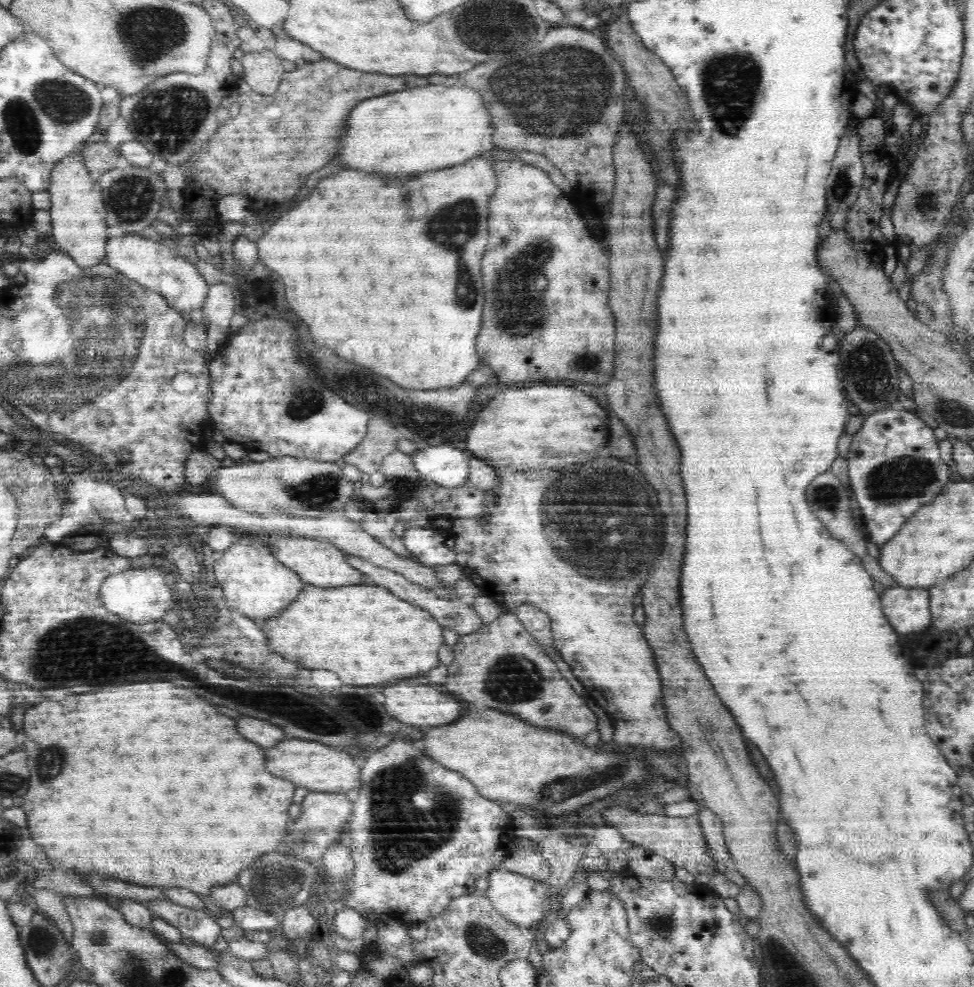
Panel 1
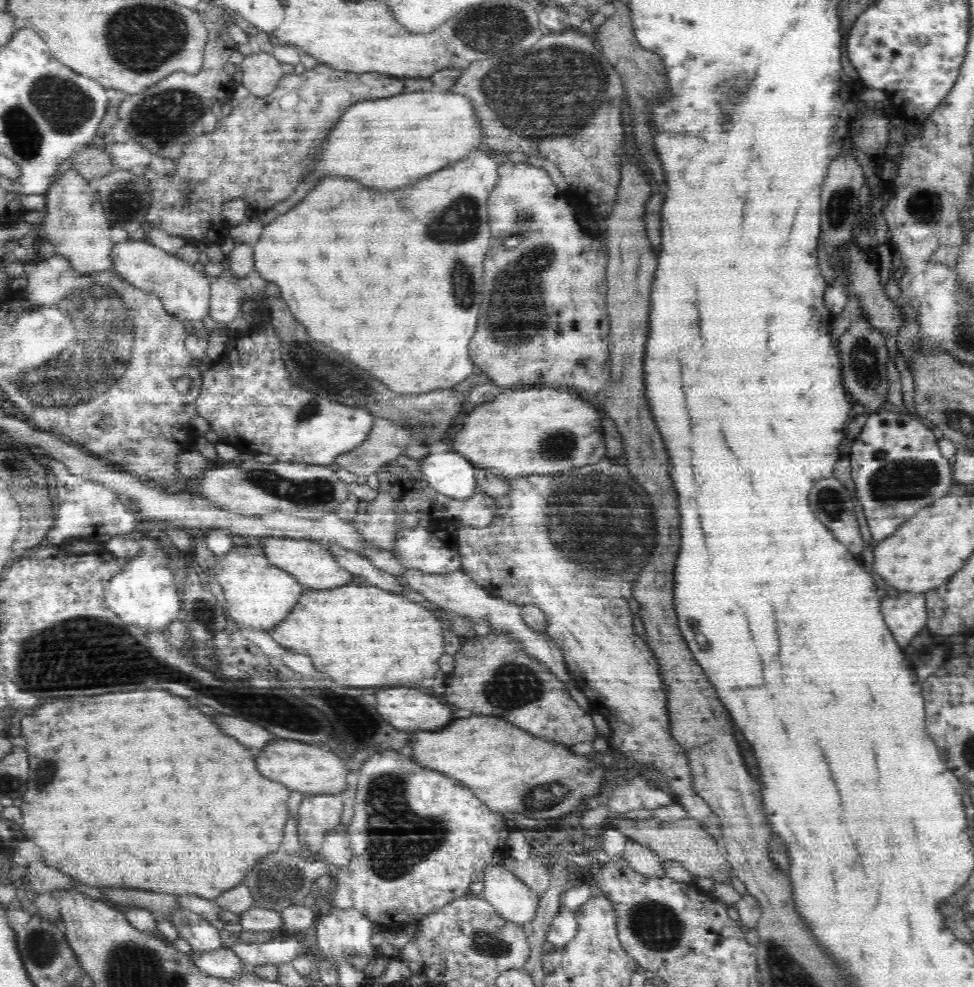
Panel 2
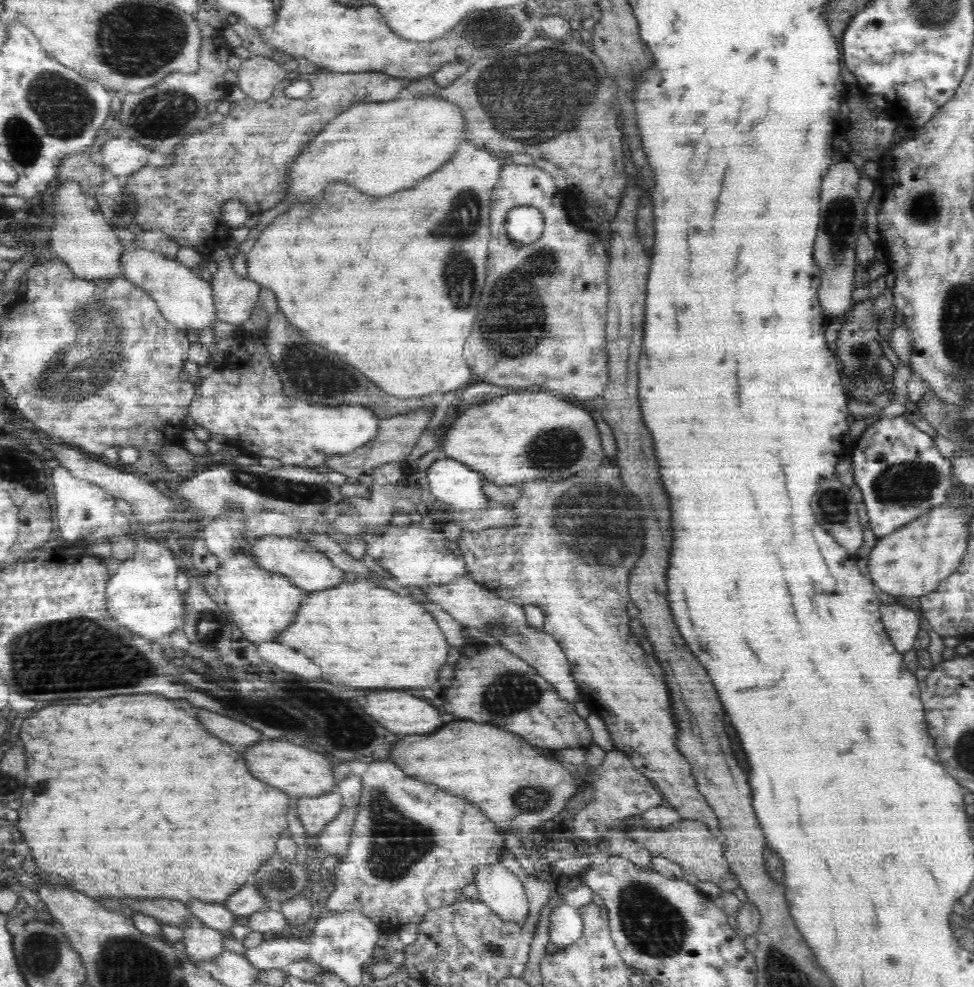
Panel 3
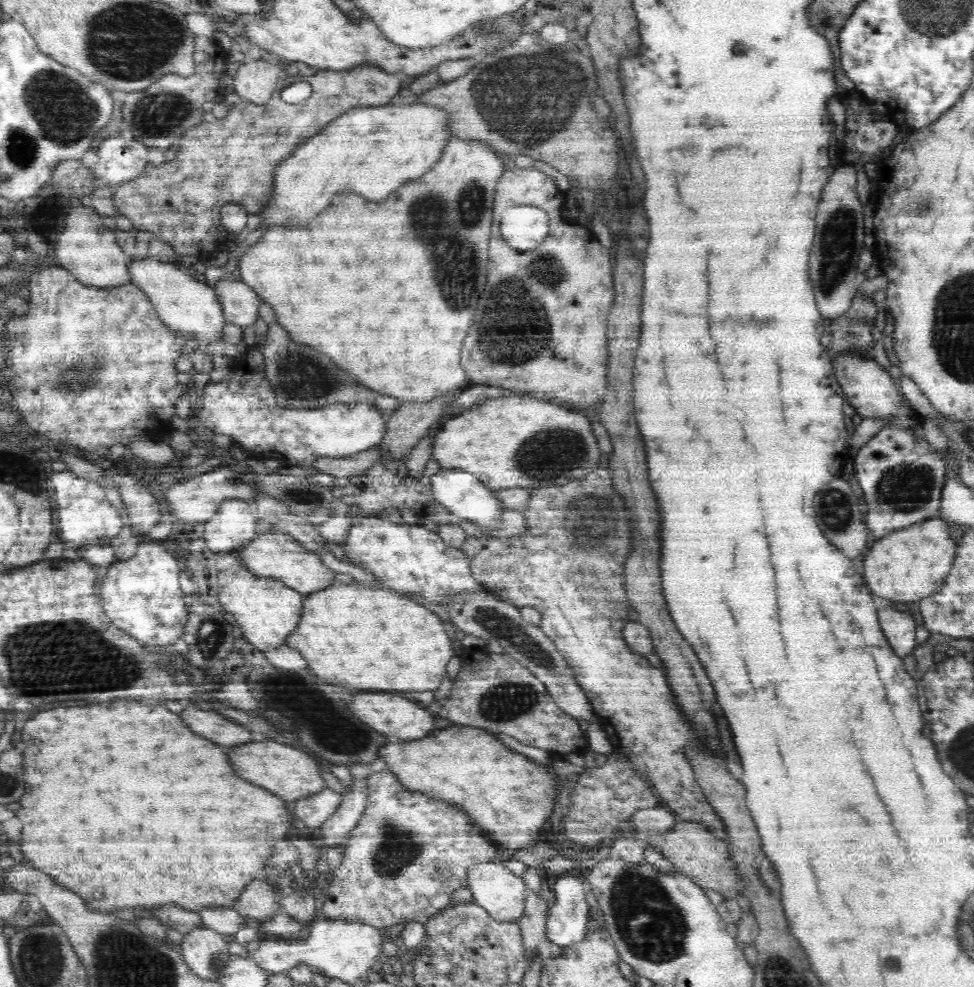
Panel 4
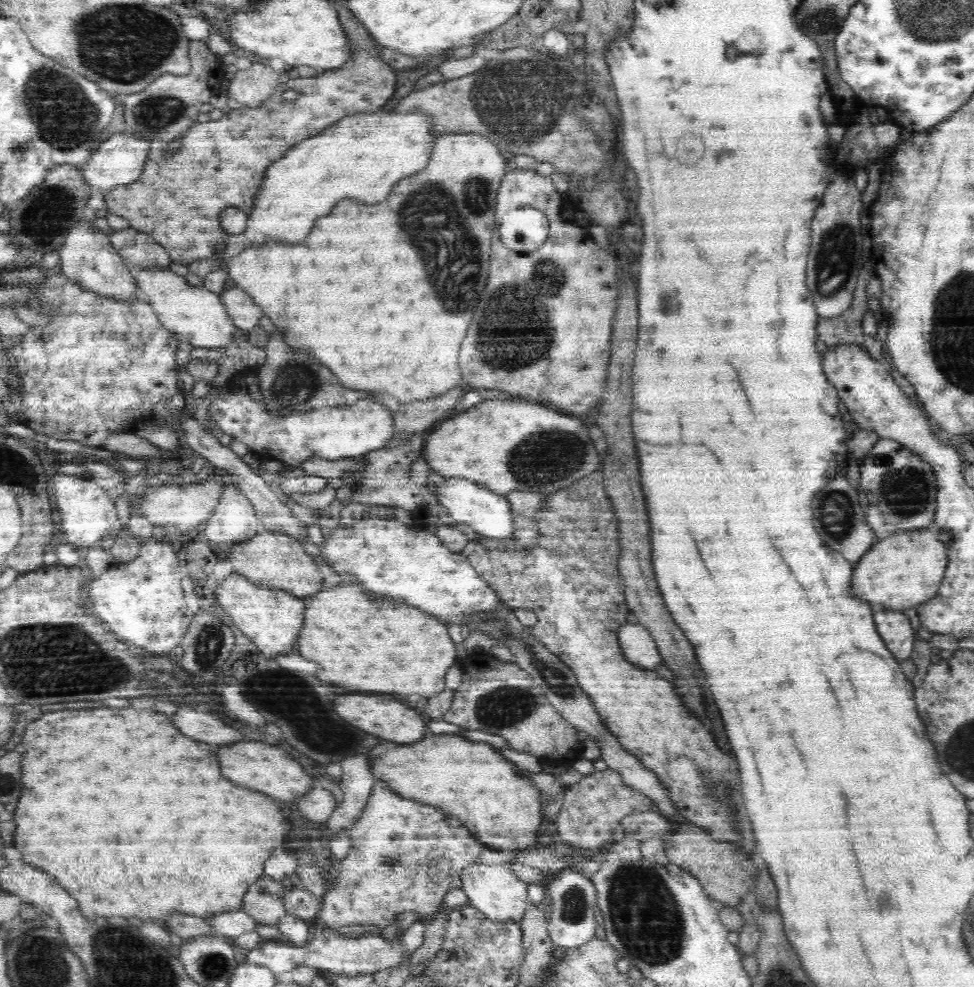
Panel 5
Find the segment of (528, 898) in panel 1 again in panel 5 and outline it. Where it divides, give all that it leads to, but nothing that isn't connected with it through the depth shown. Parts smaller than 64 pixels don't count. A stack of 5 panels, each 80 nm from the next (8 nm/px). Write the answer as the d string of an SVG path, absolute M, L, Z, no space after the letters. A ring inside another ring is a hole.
M474 863L462 871L461 881L461 889L467 894L469 905L481 910L486 918L494 921L520 921L524 918L529 906L528 885L516 877L509 866Z

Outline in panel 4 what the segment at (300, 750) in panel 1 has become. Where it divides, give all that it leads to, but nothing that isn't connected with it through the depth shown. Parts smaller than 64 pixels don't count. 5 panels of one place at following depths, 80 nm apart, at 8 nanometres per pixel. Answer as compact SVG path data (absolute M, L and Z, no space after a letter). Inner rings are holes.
M272 739L251 742L234 748L230 754L234 754L232 764L238 775L280 795L285 801L296 801L299 798L320 793L324 788L324 780L320 778L318 762L306 752L300 752L286 743L278 743Z

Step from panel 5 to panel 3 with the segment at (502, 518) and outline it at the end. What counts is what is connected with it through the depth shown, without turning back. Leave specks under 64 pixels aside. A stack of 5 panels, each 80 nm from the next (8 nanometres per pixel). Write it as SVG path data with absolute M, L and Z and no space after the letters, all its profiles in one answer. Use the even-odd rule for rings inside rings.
M444 458L428 469L430 490L436 499L456 512L486 512L489 499L483 490L480 474L458 460Z

